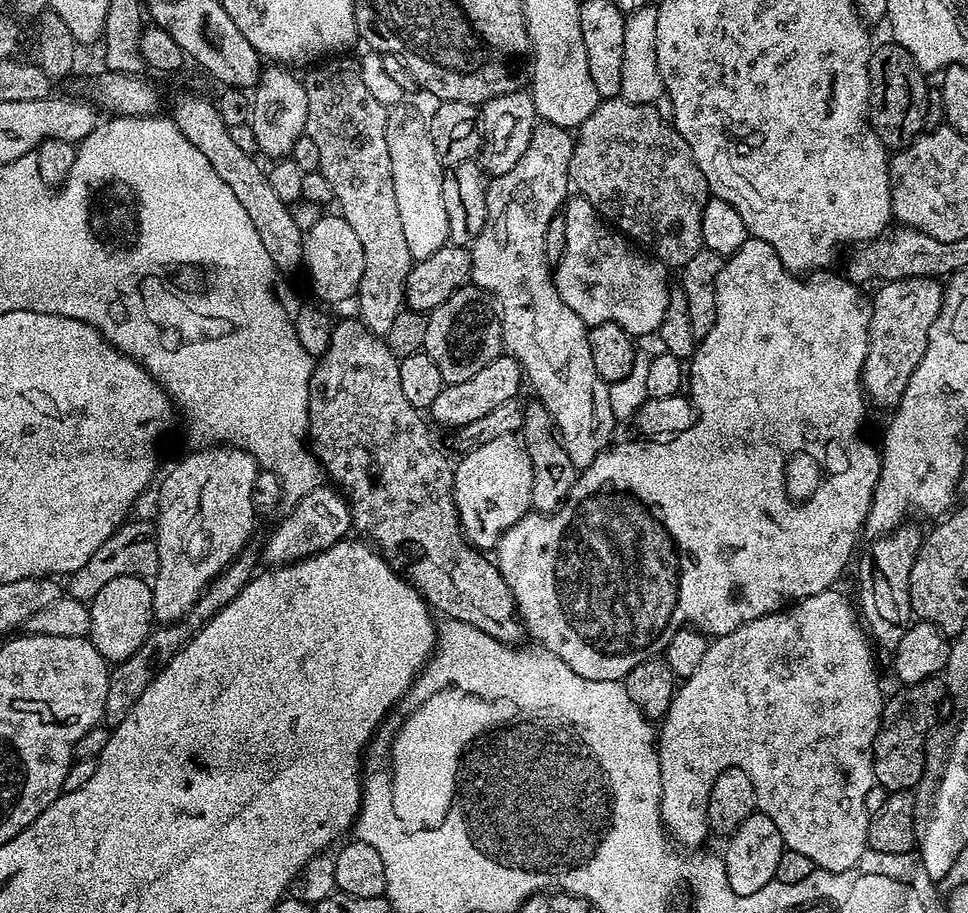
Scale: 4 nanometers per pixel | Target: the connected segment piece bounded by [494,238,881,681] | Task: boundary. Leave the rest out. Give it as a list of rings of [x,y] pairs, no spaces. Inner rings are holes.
[[[749,238],[749,240],[748,240],[748,241],[747,241],[747,242],[745,242],[745,244],[744,244],[744,245],[743,245],[743,246],[742,246],[742,247],[740,247],[740,248],[739,248],[739,249],[738,249],[738,251],[737,251],[737,252],[736,252],[736,253],[734,253],[734,255],[732,255],[732,256],[729,256],[729,257],[727,257],[727,259],[725,259],[725,262],[724,262],[724,265],[723,265],[723,266],[722,266],[722,270],[721,270],[721,271],[720,271],[720,273],[719,273],[719,274],[718,274],[718,278],[717,278],[717,279],[716,279],[716,301],[717,301],[717,302],[718,302],[718,318],[717,318],[717,319],[716,319],[716,321],[715,321],[715,322],[714,322],[714,330],[710,330],[710,334],[706,334],[706,335],[705,335],[705,336],[704,336],[704,337],[702,337],[702,339],[701,339],[701,340],[700,340],[700,341],[699,341],[699,343],[697,343],[697,345],[696,345],[696,351],[695,351],[695,352],[693,352],[693,353],[692,353],[692,358],[691,358],[691,361],[690,361],[690,363],[689,363],[689,364],[688,364],[688,365],[687,365],[687,368],[686,368],[686,372],[687,372],[687,376],[686,376],[686,388],[687,388],[687,391],[688,391],[688,392],[689,392],[689,393],[690,393],[690,399],[691,399],[691,402],[692,402],[692,405],[694,405],[694,406],[695,406],[695,407],[696,407],[696,421],[694,421],[694,422],[693,422],[693,423],[692,423],[692,425],[691,425],[691,426],[690,426],[690,430],[686,430],[686,431],[685,431],[685,432],[678,432],[678,433],[676,433],[676,435],[675,435],[675,436],[673,436],[673,437],[671,437],[671,438],[652,438],[652,439],[649,439],[649,440],[648,440],[648,441],[647,441],[647,442],[640,442],[640,443],[644,443],[644,444],[620,444],[620,445],[618,445],[618,444],[619,444],[619,443],[617,443],[617,444],[616,444],[616,445],[615,445],[615,446],[609,446],[609,447],[607,447],[607,448],[605,448],[605,449],[604,449],[604,451],[602,451],[602,452],[600,452],[600,453],[599,453],[599,454],[598,454],[598,458],[594,458],[594,462],[590,462],[590,466],[589,466],[589,467],[588,467],[588,468],[585,468],[585,469],[583,469],[583,471],[581,471],[581,472],[580,472],[580,473],[579,473],[579,475],[577,475],[577,478],[576,478],[576,481],[575,481],[575,482],[574,482],[574,486],[573,486],[573,487],[572,487],[572,489],[571,489],[571,490],[570,490],[570,494],[569,494],[569,495],[568,495],[568,496],[567,496],[567,497],[566,497],[566,498],[565,498],[565,499],[564,499],[564,503],[563,503],[563,504],[561,504],[561,505],[560,505],[560,507],[559,507],[559,508],[557,508],[557,509],[556,509],[556,511],[555,511],[555,512],[538,512],[538,511],[535,511],[535,510],[529,510],[529,512],[527,512],[527,513],[526,513],[526,515],[524,515],[524,516],[523,516],[523,517],[522,517],[522,519],[521,519],[521,520],[519,520],[519,521],[518,521],[518,522],[514,522],[514,526],[510,526],[510,527],[509,527],[509,528],[508,528],[508,529],[507,529],[507,530],[505,530],[505,532],[504,532],[504,533],[502,533],[502,535],[500,535],[500,541],[499,541],[499,542],[498,542],[498,543],[497,543],[497,544],[496,544],[496,546],[495,546],[495,549],[494,549],[494,563],[495,563],[495,565],[496,565],[496,567],[497,567],[497,568],[499,568],[499,569],[500,569],[500,573],[501,573],[501,574],[502,574],[502,578],[503,578],[503,579],[504,579],[504,581],[505,581],[505,582],[506,582],[506,586],[510,586],[510,590],[511,590],[511,591],[512,591],[512,593],[513,593],[513,594],[514,594],[514,598],[515,598],[515,599],[516,599],[516,610],[517,610],[517,612],[518,612],[518,613],[519,613],[519,618],[520,618],[520,620],[521,620],[521,621],[522,621],[522,623],[523,623],[523,625],[524,625],[524,627],[525,627],[525,629],[526,629],[526,632],[527,632],[527,635],[528,635],[528,636],[529,636],[529,637],[531,637],[531,635],[532,635],[532,636],[533,636],[533,638],[534,638],[534,639],[536,639],[536,640],[533,640],[533,641],[535,641],[535,643],[536,643],[536,644],[537,644],[537,645],[539,645],[539,647],[541,647],[541,648],[543,648],[543,649],[544,649],[544,651],[546,651],[546,652],[553,652],[553,654],[554,654],[554,655],[556,655],[556,656],[557,656],[557,657],[558,657],[558,658],[562,658],[562,662],[566,662],[566,666],[570,666],[570,670],[574,670],[574,674],[582,674],[582,678],[590,678],[590,679],[591,679],[591,680],[618,680],[618,681],[623,681],[623,679],[624,679],[624,677],[625,677],[625,676],[627,676],[627,675],[628,675],[628,672],[629,672],[629,671],[630,671],[630,670],[634,670],[634,666],[638,666],[638,665],[639,665],[639,664],[641,664],[641,663],[642,663],[642,662],[646,662],[646,661],[647,661],[647,660],[650,660],[650,659],[653,659],[653,658],[656,658],[656,657],[659,657],[659,656],[660,656],[660,655],[661,655],[661,654],[663,654],[663,652],[664,652],[664,651],[665,651],[665,650],[666,650],[666,649],[668,649],[668,647],[669,647],[669,646],[670,646],[670,638],[674,638],[674,634],[675,634],[675,633],[676,633],[676,632],[679,632],[679,631],[680,631],[680,629],[681,629],[681,628],[686,628],[686,627],[689,627],[689,626],[691,626],[691,627],[693,627],[693,628],[695,628],[695,629],[696,629],[696,631],[698,631],[698,632],[703,632],[703,633],[705,633],[705,634],[707,634],[707,635],[708,635],[708,636],[709,636],[709,637],[712,637],[712,638],[715,638],[715,637],[717,637],[717,636],[725,636],[725,635],[726,635],[726,634],[730,634],[730,633],[731,633],[731,632],[733,632],[733,631],[734,631],[734,630],[738,630],[738,626],[742,626],[742,625],[743,625],[743,624],[745,624],[745,623],[746,623],[746,622],[754,622],[754,618],[762,618],[762,617],[763,617],[763,616],[765,616],[765,615],[766,615],[766,614],[770,614],[770,613],[771,613],[771,612],[778,612],[778,611],[781,611],[781,609],[783,609],[783,608],[784,608],[784,607],[785,607],[785,605],[787,605],[787,604],[788,604],[788,603],[789,603],[789,602],[795,602],[795,601],[798,601],[798,600],[805,600],[805,599],[806,599],[806,598],[807,598],[807,597],[808,597],[808,596],[813,596],[813,595],[814,595],[814,594],[822,594],[822,593],[823,593],[823,592],[827,592],[827,591],[829,591],[829,589],[831,589],[831,588],[832,588],[832,587],[833,587],[833,585],[835,585],[835,584],[832,584],[832,583],[834,583],[834,582],[835,582],[835,580],[836,580],[836,579],[838,579],[838,578],[839,578],[839,576],[840,576],[840,575],[842,575],[842,574],[843,574],[843,572],[844,572],[844,567],[846,567],[846,566],[847,566],[847,564],[848,564],[848,559],[850,559],[850,558],[851,558],[851,556],[852,556],[852,551],[854,551],[854,552],[853,552],[853,556],[854,556],[854,553],[855,553],[855,552],[856,552],[856,551],[857,551],[857,548],[856,548],[856,539],[858,539],[858,538],[859,538],[859,539],[861,539],[861,536],[862,536],[862,533],[863,533],[863,530],[864,530],[864,523],[865,523],[865,522],[866,522],[866,518],[867,518],[867,517],[868,517],[868,511],[869,511],[869,510],[870,510],[870,506],[871,506],[871,505],[872,505],[872,495],[873,495],[873,494],[874,494],[874,490],[875,490],[875,489],[876,489],[876,483],[877,483],[877,482],[878,482],[878,478],[879,478],[879,477],[880,477],[880,458],[881,458],[881,453],[880,453],[880,452],[879,452],[879,451],[878,451],[878,448],[877,448],[877,445],[876,445],[876,448],[875,448],[875,446],[874,446],[874,445],[872,445],[872,444],[871,444],[871,442],[870,442],[870,441],[868,441],[868,440],[867,440],[867,438],[866,438],[866,437],[864,437],[864,404],[865,404],[865,405],[866,405],[866,397],[865,397],[865,395],[864,395],[864,390],[863,390],[863,387],[862,387],[862,385],[861,385],[861,382],[860,382],[860,375],[861,375],[861,374],[862,374],[862,370],[863,370],[863,369],[864,369],[864,359],[865,359],[865,358],[866,358],[866,354],[867,354],[867,353],[868,353],[868,327],[869,327],[869,326],[870,326],[870,314],[871,314],[871,313],[872,313],[872,305],[871,305],[871,303],[870,303],[870,300],[869,300],[869,297],[868,297],[868,296],[867,296],[867,295],[866,295],[866,296],[865,296],[865,297],[864,297],[864,296],[863,296],[863,294],[862,294],[862,293],[860,293],[860,292],[863,292],[863,291],[861,291],[861,289],[860,289],[860,288],[859,288],[859,287],[857,287],[857,285],[855,285],[855,284],[853,284],[853,283],[852,283],[852,281],[851,281],[851,280],[849,280],[849,279],[847,279],[847,278],[845,278],[845,277],[844,277],[844,276],[843,276],[843,275],[840,275],[840,276],[841,276],[841,277],[840,277],[840,276],[835,276],[835,274],[834,274],[834,273],[835,273],[835,271],[832,271],[832,270],[816,270],[816,271],[813,271],[813,272],[812,272],[812,273],[811,273],[811,274],[808,274],[808,275],[805,275],[805,276],[804,276],[804,277],[803,277],[803,279],[801,279],[801,277],[800,277],[800,276],[799,276],[799,275],[796,275],[796,274],[793,274],[793,273],[790,273],[790,272],[787,272],[787,271],[786,271],[786,269],[784,269],[784,267],[783,267],[783,266],[782,266],[782,262],[781,262],[781,261],[780,261],[780,259],[779,259],[779,258],[778,258],[778,254],[774,254],[774,246],[770,246],[770,245],[769,245],[769,244],[767,244],[767,243],[766,243],[766,242],[762,242],[762,241],[761,241],[761,240],[753,240],[753,239],[751,239],[751,238]]]

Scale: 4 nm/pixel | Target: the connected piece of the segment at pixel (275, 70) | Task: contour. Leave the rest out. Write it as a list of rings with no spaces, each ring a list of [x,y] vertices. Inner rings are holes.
[[[284,66],[268,67],[261,71],[260,80],[250,96],[252,101],[250,123],[256,139],[256,152],[261,157],[288,158],[294,150],[294,142],[298,142],[298,138],[305,135],[306,90],[303,79],[292,73],[295,71]]]

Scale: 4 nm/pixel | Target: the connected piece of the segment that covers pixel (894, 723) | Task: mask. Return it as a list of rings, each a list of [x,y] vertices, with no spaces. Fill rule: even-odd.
[[[931,676],[922,682],[914,682],[899,689],[893,696],[889,695],[884,702],[884,709],[880,715],[878,734],[874,738],[872,747],[872,778],[881,784],[888,792],[912,792],[919,784],[924,773],[924,746],[941,715],[940,707],[946,704],[946,684],[940,676]]]

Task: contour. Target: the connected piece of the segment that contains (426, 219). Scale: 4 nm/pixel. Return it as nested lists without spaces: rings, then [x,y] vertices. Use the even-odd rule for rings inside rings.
[[[411,102],[396,105],[388,114],[386,122],[386,146],[390,150],[390,166],[394,178],[394,198],[398,198],[398,218],[402,218],[402,230],[406,233],[406,246],[410,246],[413,261],[430,258],[434,250],[449,243],[446,206],[442,206],[442,178],[445,165],[434,150],[434,142],[428,137],[428,120],[420,117],[420,112]]]

